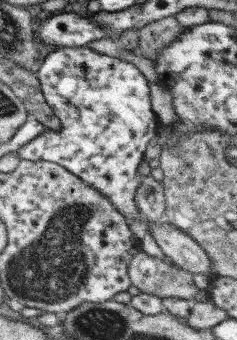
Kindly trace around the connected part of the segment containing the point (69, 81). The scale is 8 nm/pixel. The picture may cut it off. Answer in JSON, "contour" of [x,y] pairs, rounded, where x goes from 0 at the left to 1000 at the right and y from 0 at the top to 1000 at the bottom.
{"contour":[[[367,135],[236,141],[186,174],[186,185],[160,206],[156,229],[190,300],[228,324],[236,344],[253,353],[257,376],[194,376],[169,400],[105,421],[76,444],[89,468],[194,471],[257,485],[363,544],[409,556],[430,579],[464,588],[494,621],[527,638],[557,694],[586,712],[591,735],[633,756],[675,762],[692,782],[726,779],[726,768],[709,765],[675,726],[658,721],[629,671],[629,650],[616,647],[570,588],[578,556],[599,532],[582,485],[612,468],[616,426],[633,421],[633,409],[650,409],[650,400],[662,397],[662,379],[675,371],[671,347],[650,335],[633,309],[624,235],[557,182],[523,179],[511,171],[464,171],[456,159],[422,159],[380,147]]]}

